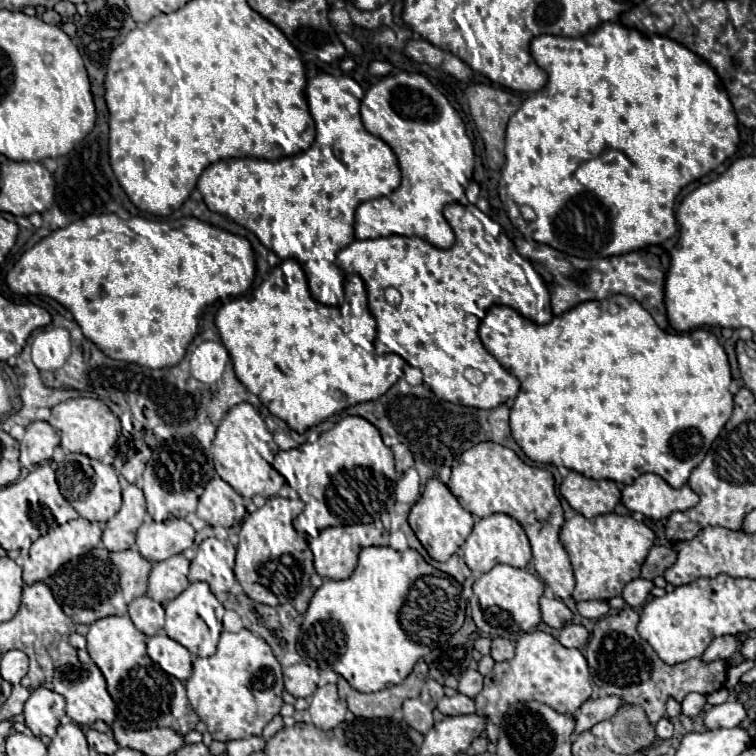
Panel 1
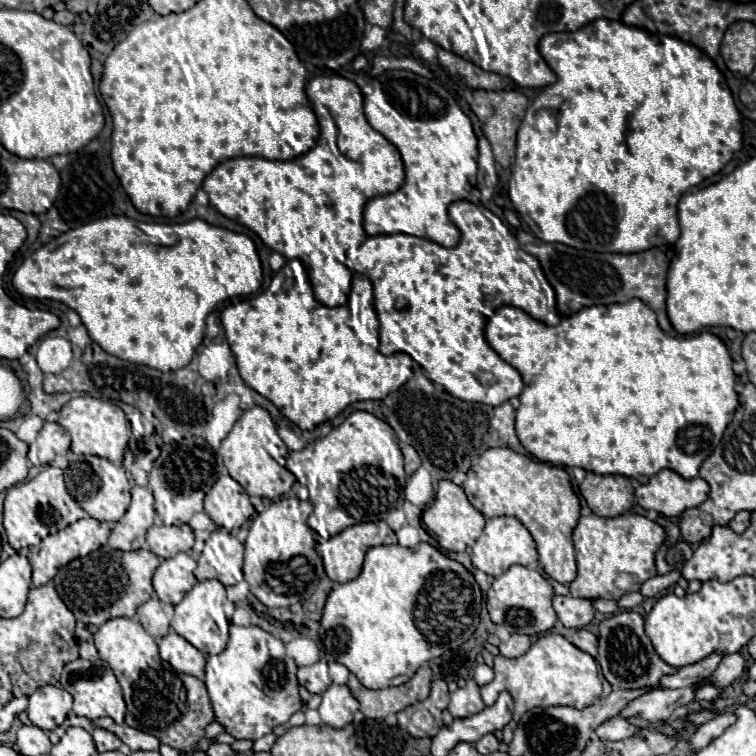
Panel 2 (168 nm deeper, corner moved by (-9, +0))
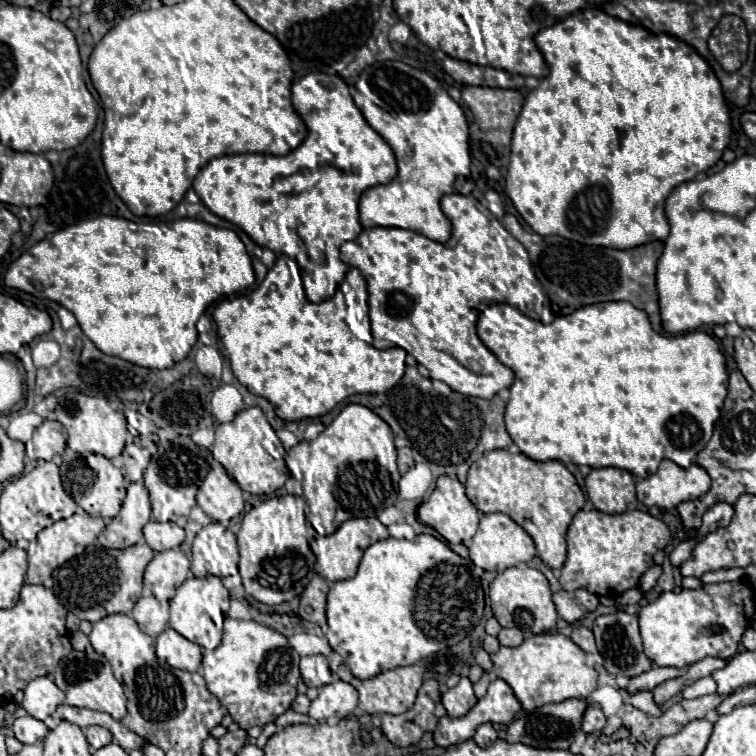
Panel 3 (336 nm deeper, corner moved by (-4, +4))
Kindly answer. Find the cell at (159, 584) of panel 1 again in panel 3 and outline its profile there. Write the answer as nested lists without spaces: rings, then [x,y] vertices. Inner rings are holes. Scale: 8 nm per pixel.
[[[179,548],[157,552],[145,570],[145,588],[149,588],[159,602],[169,602],[175,590],[189,576],[189,560]]]

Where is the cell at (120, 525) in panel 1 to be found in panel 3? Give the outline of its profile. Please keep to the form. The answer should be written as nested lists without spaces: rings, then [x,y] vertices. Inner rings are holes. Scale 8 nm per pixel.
[[[141,482],[127,484],[127,498],[119,516],[115,516],[105,530],[95,538],[94,546],[99,542],[101,548],[125,549],[139,544],[143,538],[143,526],[151,518],[149,492]]]

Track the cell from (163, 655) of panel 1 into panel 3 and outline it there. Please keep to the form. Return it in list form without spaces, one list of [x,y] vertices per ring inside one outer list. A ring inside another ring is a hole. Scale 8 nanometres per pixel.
[[[167,628],[157,638],[157,658],[165,660],[171,668],[197,672],[201,666],[201,648],[173,628]]]

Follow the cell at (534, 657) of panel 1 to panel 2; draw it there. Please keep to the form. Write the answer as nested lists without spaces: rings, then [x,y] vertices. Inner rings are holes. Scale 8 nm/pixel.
[[[546,632],[542,634],[524,656],[518,658],[504,658],[494,656],[494,680],[480,688],[482,700],[486,706],[492,706],[500,692],[508,692],[514,700],[514,724],[508,724],[502,734],[504,742],[508,744],[512,738],[512,730],[518,724],[520,716],[534,706],[572,706],[572,708],[586,708],[602,694],[602,682],[598,678],[598,664],[596,660],[568,642],[564,636]]]

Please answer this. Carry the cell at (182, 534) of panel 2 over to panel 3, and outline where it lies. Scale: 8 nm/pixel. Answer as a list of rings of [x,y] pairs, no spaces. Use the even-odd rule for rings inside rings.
[[[149,522],[143,528],[143,536],[155,552],[163,552],[179,548],[185,540],[185,530],[175,522]]]

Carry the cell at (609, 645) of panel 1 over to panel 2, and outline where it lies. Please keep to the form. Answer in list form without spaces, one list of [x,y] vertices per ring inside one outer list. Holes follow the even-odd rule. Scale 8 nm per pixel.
[[[630,610],[618,612],[600,622],[600,644],[596,662],[602,668],[604,678],[620,690],[638,690],[638,688],[660,688],[660,680],[668,674],[676,674],[678,668],[666,664],[656,650],[652,648],[650,638],[644,632],[644,616]]]

